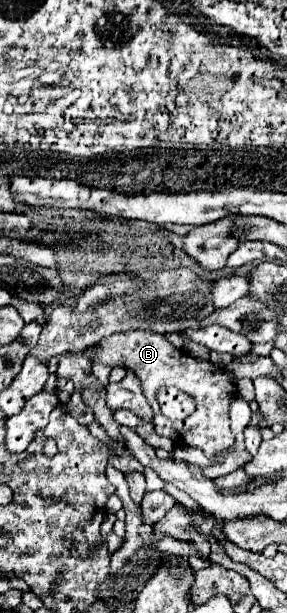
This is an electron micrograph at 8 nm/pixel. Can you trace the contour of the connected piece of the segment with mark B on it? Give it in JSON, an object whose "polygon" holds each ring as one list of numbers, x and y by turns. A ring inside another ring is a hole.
{"polygon":[[134,330,112,334,100,342,102,352,96,360,112,366,126,364,126,370,132,370,142,380,144,396,150,400,154,410,154,426,158,436,170,438,174,444,194,446,206,452,206,456,214,456,234,444,234,434,230,430,230,404,236,398,236,384,226,370,218,370,210,360,198,360,184,350,174,348,162,334,150,330],[162,386,176,386,178,390,194,396,196,412,186,420,168,420,160,412,160,404,156,400,156,392]]}

